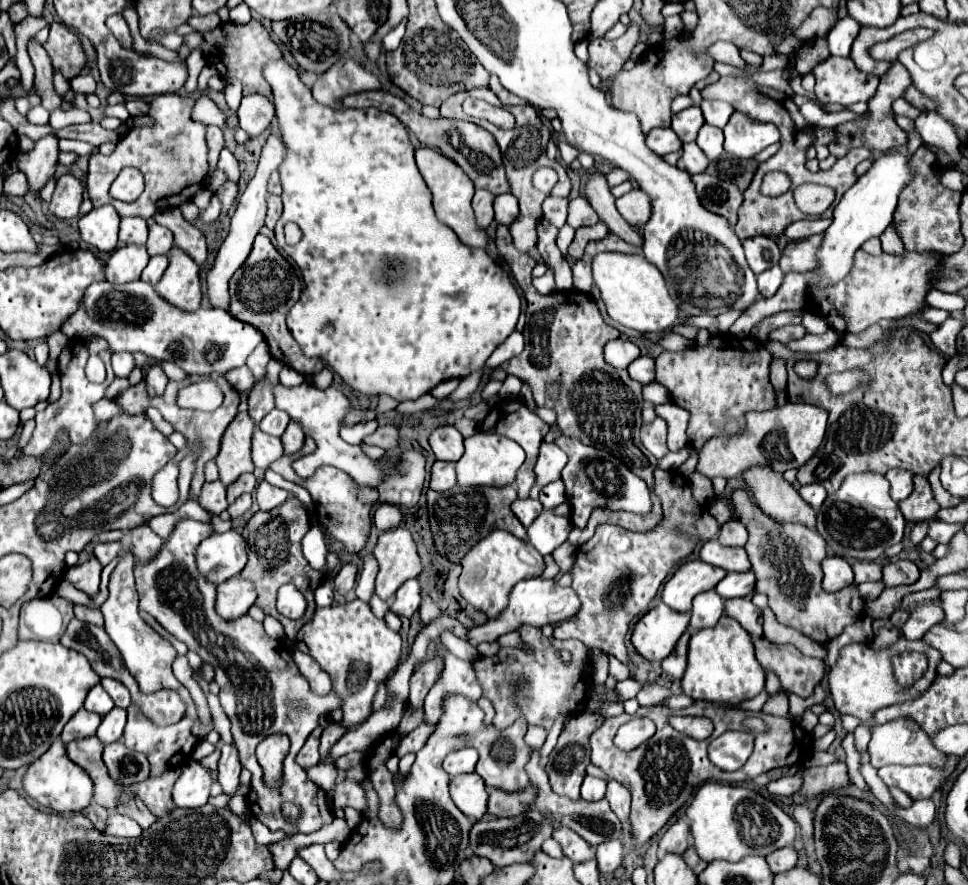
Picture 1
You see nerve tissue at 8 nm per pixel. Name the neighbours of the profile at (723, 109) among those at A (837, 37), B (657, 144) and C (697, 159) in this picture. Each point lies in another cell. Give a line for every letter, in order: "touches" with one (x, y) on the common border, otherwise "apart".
A: apart
B: apart
C: apart

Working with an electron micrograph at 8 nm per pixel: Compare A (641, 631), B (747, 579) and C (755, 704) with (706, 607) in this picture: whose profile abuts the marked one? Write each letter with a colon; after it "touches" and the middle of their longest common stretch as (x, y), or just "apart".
A: touches (689, 621)
B: touches (719, 594)
C: apart

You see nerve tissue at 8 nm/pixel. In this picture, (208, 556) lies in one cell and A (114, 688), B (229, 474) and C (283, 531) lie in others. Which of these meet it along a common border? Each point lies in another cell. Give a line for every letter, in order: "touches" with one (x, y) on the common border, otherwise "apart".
A: apart
B: apart
C: touches (246, 551)

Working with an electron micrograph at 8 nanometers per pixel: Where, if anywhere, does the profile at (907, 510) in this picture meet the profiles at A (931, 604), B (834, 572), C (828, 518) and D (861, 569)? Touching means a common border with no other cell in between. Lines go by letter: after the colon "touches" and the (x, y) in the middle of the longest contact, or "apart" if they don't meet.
A: apart
B: apart
C: touches (901, 513)
D: apart

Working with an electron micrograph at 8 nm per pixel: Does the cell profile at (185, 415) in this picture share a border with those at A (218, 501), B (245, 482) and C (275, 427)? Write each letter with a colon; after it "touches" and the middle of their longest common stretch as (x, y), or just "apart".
A: touches (201, 490)
B: apart
C: apart

